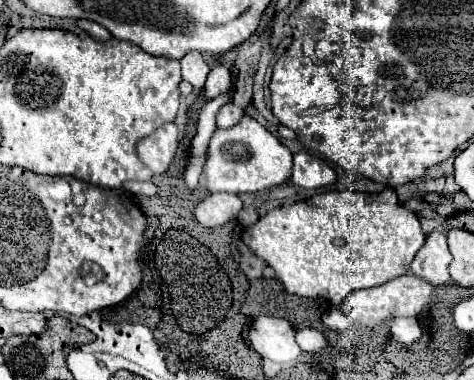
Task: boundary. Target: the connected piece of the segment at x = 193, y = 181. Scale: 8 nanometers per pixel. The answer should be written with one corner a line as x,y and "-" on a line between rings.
206,155
202,157
191,157
189,164
184,173
184,179
188,185
190,191
194,191
199,183
200,176
202,175
202,169
206,161

